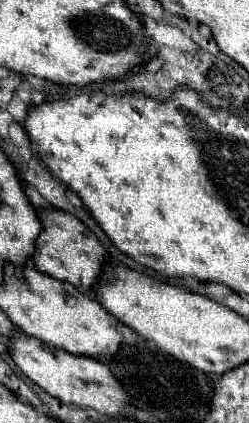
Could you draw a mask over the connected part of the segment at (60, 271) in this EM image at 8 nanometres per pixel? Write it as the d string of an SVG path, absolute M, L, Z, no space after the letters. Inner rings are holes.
M40 207L38 219L42 223L42 233L38 235L36 245L34 245L34 255L30 257L32 265L54 279L72 283L74 287L82 291L90 291L100 277L100 267L104 265L104 257L106 257L106 249L100 245L96 235L90 229L86 229L80 219L60 209ZM68 253L70 253L70 265L64 265L64 261L68 259Z

